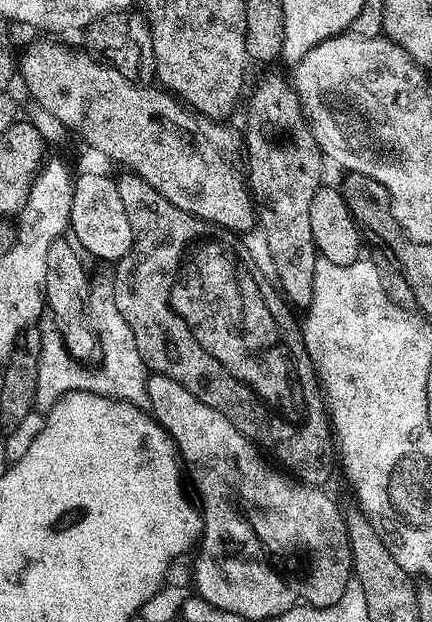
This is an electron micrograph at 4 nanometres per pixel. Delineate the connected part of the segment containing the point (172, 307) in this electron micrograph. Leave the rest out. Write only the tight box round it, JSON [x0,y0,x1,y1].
[114,174,337,485]

